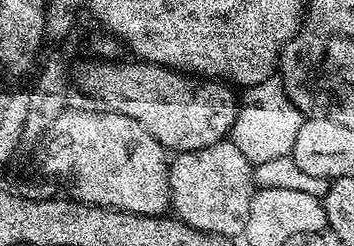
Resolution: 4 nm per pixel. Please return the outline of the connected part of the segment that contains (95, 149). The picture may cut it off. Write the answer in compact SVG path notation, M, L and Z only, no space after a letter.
M72 110L63 111L42 140L40 167L48 174L45 176L61 184L72 183L71 198L81 203L135 215L165 214L172 206L166 148L138 121L122 113Z

